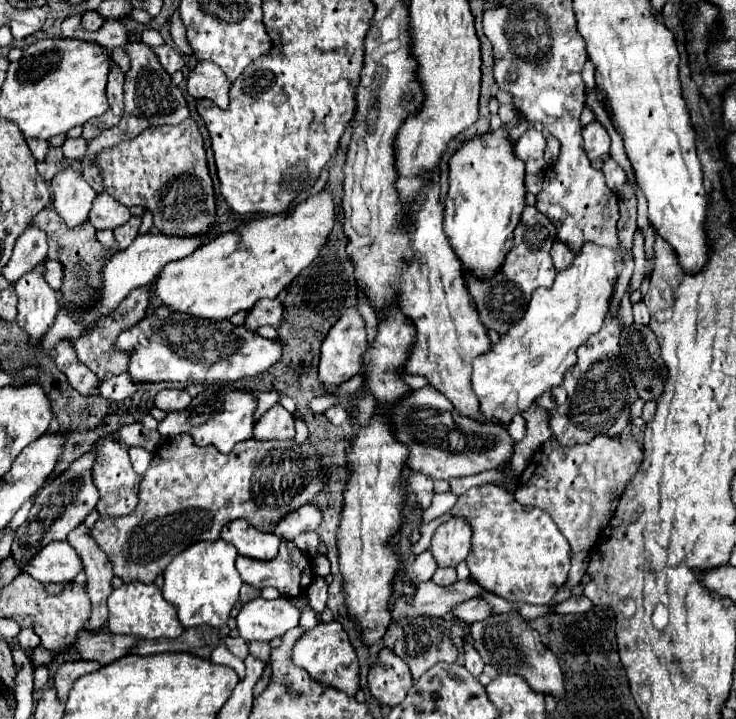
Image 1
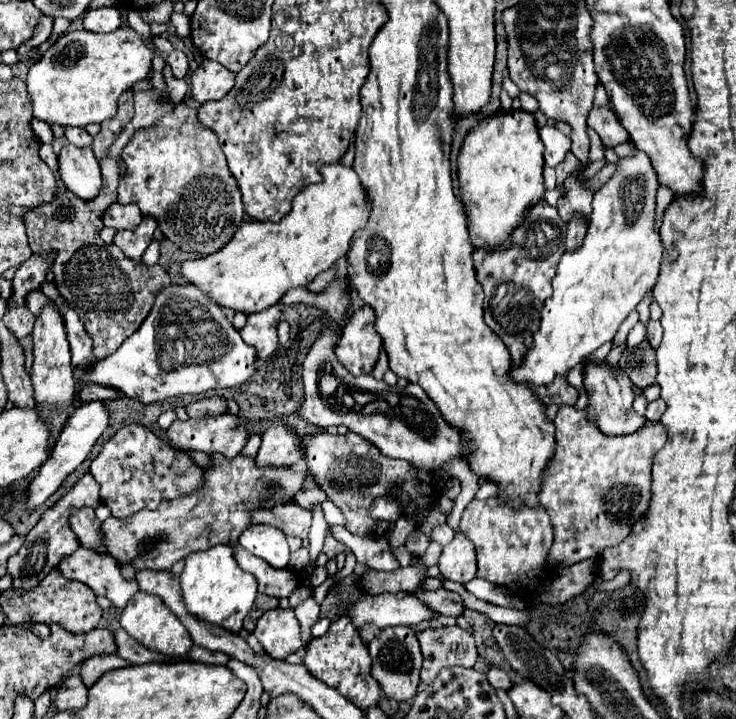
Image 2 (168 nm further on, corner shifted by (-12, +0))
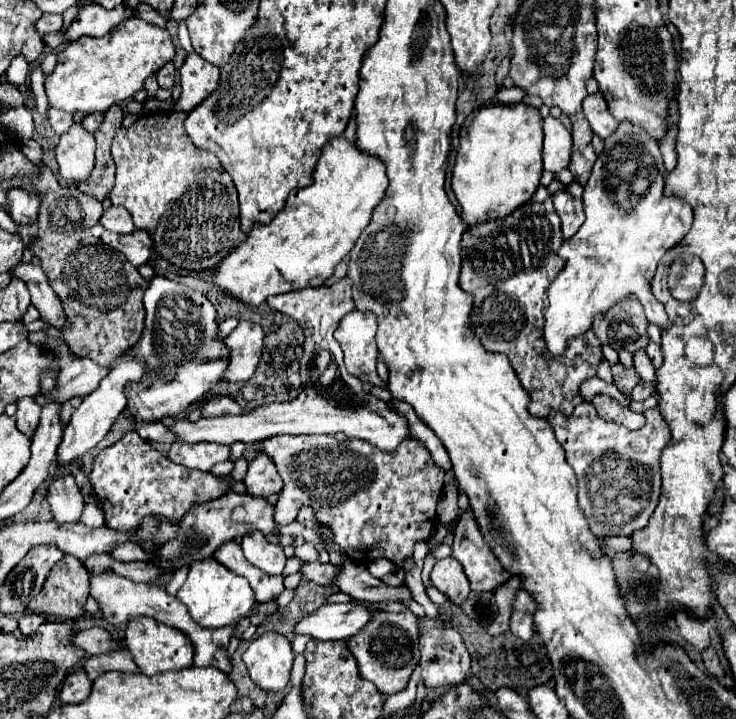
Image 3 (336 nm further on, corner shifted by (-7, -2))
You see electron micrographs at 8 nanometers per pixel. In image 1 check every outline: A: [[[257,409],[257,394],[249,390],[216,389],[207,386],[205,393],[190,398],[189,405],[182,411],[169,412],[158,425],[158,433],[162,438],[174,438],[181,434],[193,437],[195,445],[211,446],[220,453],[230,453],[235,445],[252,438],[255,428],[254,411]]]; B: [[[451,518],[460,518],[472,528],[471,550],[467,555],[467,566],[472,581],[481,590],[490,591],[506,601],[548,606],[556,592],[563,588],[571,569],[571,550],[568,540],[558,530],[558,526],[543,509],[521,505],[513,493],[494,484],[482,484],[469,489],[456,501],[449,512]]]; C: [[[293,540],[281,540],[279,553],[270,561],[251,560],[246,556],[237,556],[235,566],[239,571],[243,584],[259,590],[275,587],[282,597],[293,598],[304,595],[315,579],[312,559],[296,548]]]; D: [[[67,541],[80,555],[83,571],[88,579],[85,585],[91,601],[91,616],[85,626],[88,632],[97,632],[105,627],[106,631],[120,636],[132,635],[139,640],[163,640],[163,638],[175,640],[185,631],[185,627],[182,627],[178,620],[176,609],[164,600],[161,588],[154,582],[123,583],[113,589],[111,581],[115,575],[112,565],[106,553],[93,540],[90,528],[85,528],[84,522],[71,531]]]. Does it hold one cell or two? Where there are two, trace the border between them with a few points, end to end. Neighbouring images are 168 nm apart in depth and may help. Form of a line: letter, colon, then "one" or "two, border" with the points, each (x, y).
A: one
B: one
C: one
D: two, border (113, 589), (106, 600), (107, 619), (105, 627)

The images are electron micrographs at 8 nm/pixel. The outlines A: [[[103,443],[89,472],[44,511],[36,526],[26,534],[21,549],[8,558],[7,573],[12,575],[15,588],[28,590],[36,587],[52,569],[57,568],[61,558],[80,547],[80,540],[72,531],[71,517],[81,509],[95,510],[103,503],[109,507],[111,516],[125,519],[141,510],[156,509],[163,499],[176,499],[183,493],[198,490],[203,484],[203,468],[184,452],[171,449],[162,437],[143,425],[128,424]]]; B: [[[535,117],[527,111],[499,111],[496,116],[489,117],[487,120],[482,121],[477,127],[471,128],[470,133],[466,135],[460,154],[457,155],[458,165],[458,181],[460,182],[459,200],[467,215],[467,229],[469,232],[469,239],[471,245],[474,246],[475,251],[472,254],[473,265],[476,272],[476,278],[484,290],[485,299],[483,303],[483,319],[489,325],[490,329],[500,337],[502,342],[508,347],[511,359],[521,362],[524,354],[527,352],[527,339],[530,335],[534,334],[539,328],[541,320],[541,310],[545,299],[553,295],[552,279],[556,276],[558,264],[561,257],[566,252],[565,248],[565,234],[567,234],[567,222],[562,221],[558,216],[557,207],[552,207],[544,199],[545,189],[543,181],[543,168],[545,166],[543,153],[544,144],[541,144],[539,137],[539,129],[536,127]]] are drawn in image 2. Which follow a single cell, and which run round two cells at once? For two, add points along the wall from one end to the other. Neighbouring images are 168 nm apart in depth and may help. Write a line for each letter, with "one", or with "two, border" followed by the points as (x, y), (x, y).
A: two, border (88, 472), (99, 486), (99, 496), (102, 502)
B: two, border (542, 200), (527, 213), (522, 224), (497, 248), (492, 250), (475, 249)

